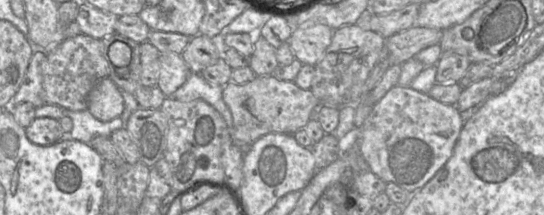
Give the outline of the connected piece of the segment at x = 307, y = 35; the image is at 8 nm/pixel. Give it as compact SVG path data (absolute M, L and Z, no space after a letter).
M323 24L295 27L289 40L289 46L303 65L315 66L331 44L334 30Z

